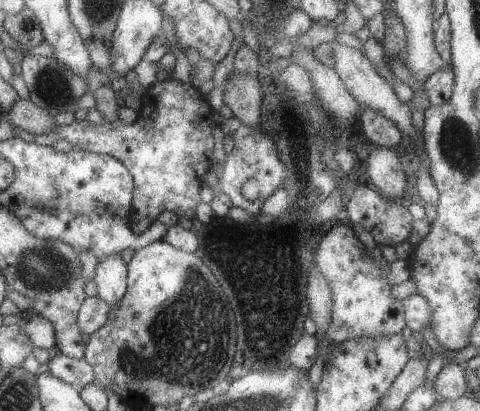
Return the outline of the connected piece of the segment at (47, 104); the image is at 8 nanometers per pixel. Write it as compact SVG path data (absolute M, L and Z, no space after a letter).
M25 55L21 65L22 76L28 87L30 100L39 108L46 110L51 116L56 117L65 112L77 112L79 110L77 102L90 91L85 78L79 76L77 72L73 72L71 68L67 68L55 56Z

